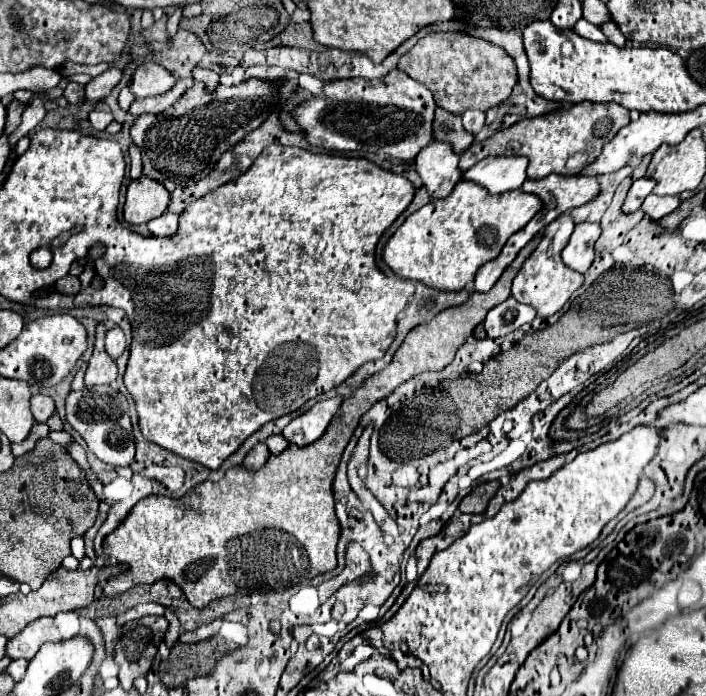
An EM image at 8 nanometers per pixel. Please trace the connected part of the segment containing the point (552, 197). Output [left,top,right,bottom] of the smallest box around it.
[522,173,598,213]

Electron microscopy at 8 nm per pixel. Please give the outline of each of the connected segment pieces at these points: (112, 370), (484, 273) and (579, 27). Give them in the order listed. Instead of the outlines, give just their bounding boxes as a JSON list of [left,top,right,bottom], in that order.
[[84,323,118,387],[474,261,512,293],[572,19,606,43]]

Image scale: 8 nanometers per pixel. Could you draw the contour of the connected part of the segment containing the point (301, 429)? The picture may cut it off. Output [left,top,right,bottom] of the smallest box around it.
[282,397,342,447]

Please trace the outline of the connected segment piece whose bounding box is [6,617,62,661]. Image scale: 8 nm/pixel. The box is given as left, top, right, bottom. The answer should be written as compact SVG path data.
M42 617L38 621L32 621L22 633L18 633L14 639L8 641L6 645L6 657L10 659L32 659L40 645L46 641L60 641L62 635L56 631L56 627L52 625L50 617Z

